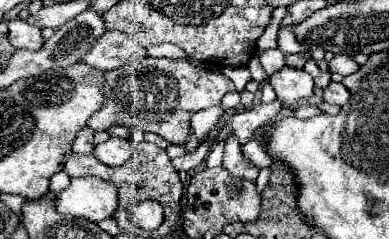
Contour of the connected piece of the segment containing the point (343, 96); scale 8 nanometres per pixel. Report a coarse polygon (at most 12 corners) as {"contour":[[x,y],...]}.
{"contour":[[331,82],[323,90],[323,100],[343,106],[349,90],[343,84]]}

